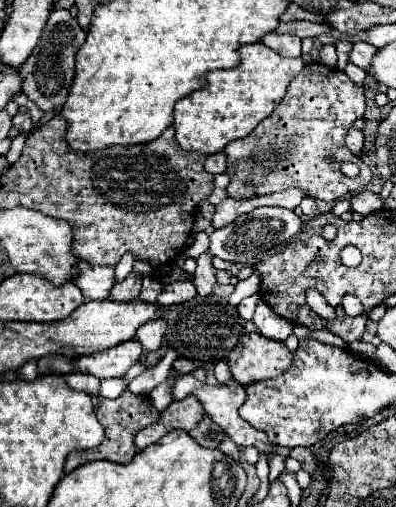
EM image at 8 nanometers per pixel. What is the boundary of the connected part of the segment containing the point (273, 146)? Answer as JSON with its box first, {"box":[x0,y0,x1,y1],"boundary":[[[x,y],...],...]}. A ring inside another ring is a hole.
{"box":[224,63,370,201],"boundary":[[[322,63],[304,65],[300,75],[288,85],[284,99],[272,115],[258,123],[252,135],[238,141],[234,139],[224,149],[228,157],[226,173],[230,175],[226,193],[234,199],[248,199],[298,187],[314,199],[336,201],[348,193],[364,189],[370,183],[370,171],[360,171],[356,177],[346,177],[342,171],[326,171],[326,155],[336,157],[340,163],[350,161],[364,165],[344,143],[354,121],[364,117],[364,109],[364,87],[350,81],[346,73]]]}

